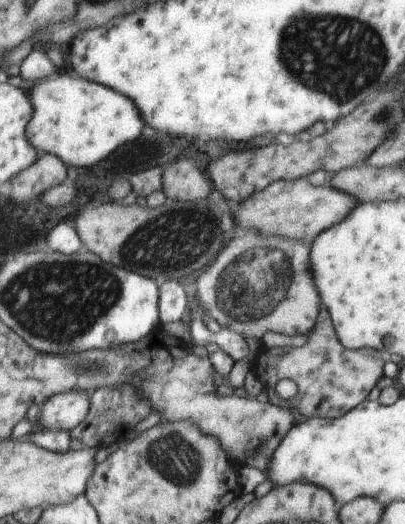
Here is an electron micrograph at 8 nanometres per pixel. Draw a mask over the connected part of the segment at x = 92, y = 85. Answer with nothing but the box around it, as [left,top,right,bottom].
[26,70,144,167]

